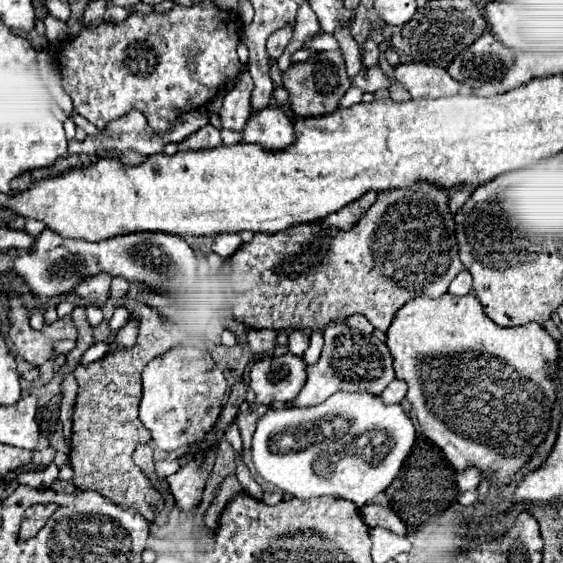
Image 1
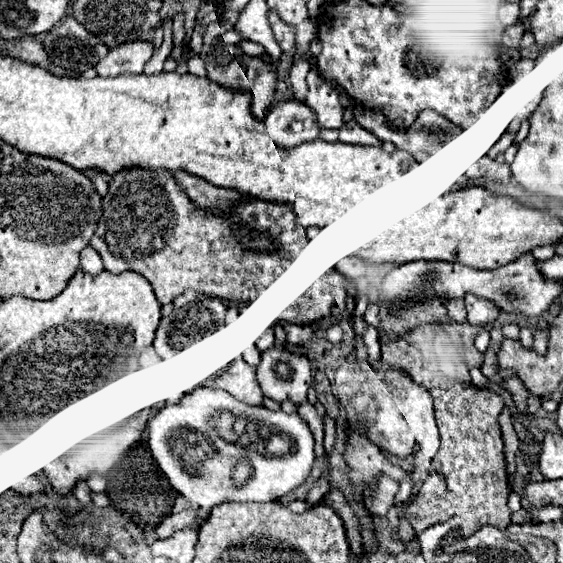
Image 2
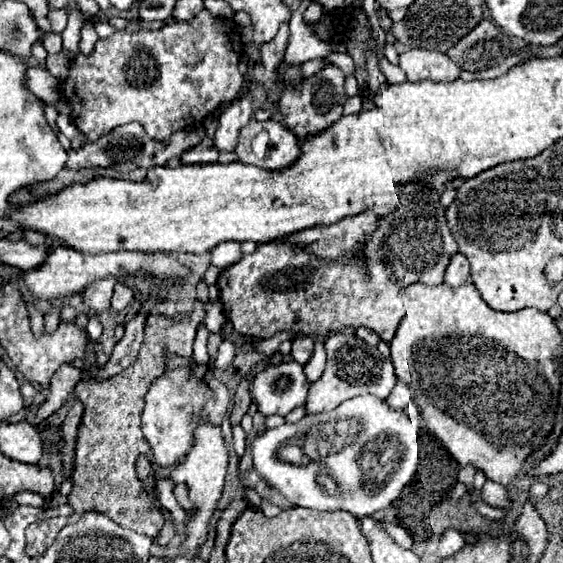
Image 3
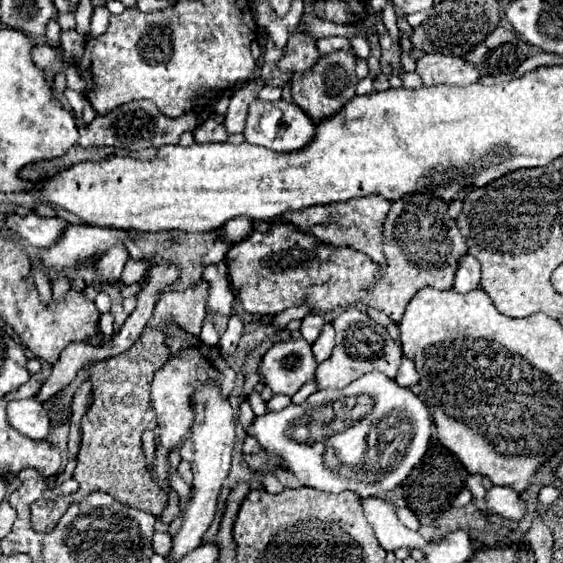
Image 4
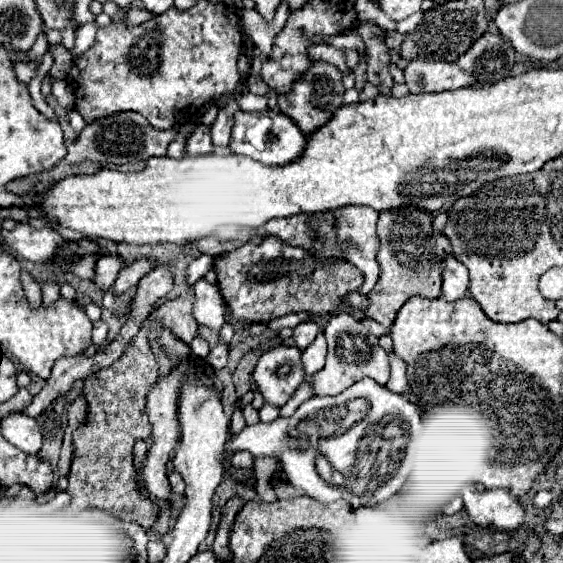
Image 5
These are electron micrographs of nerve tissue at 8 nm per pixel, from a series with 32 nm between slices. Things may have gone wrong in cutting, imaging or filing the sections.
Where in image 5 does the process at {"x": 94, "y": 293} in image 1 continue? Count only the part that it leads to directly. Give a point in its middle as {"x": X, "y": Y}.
{"x": 107, "y": 270}

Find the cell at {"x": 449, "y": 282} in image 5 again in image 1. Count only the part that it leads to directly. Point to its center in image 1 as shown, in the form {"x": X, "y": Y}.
{"x": 462, "y": 283}

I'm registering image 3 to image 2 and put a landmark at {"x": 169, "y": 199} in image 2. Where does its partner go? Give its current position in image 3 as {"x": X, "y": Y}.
{"x": 380, "y": 235}

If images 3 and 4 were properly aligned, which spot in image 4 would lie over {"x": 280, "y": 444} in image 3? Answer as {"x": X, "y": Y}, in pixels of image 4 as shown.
{"x": 287, "y": 423}

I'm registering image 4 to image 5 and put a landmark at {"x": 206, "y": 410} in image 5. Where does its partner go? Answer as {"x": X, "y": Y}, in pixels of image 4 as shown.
{"x": 214, "y": 400}

